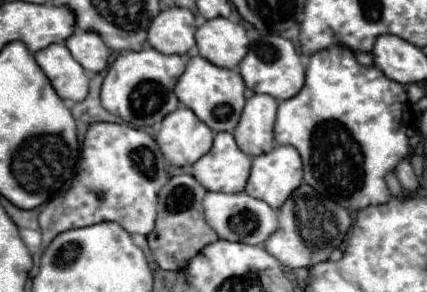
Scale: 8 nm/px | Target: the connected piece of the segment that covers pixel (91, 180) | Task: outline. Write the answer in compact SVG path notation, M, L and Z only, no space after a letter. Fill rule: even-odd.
M93 123L85 133L77 179L73 181L73 185L71 185L71 189L67 193L53 197L43 207L43 211L39 213L43 249L63 231L77 229L77 227L89 227L89 225L103 223L103 221L115 221L125 231L129 231L131 235L133 233L149 235L153 231L153 227L155 227L159 189L167 181L169 181L169 175L167 175L165 157L161 155L161 149L157 147L155 139L149 133L145 133L141 129L133 129L129 125L119 125L119 123Z

